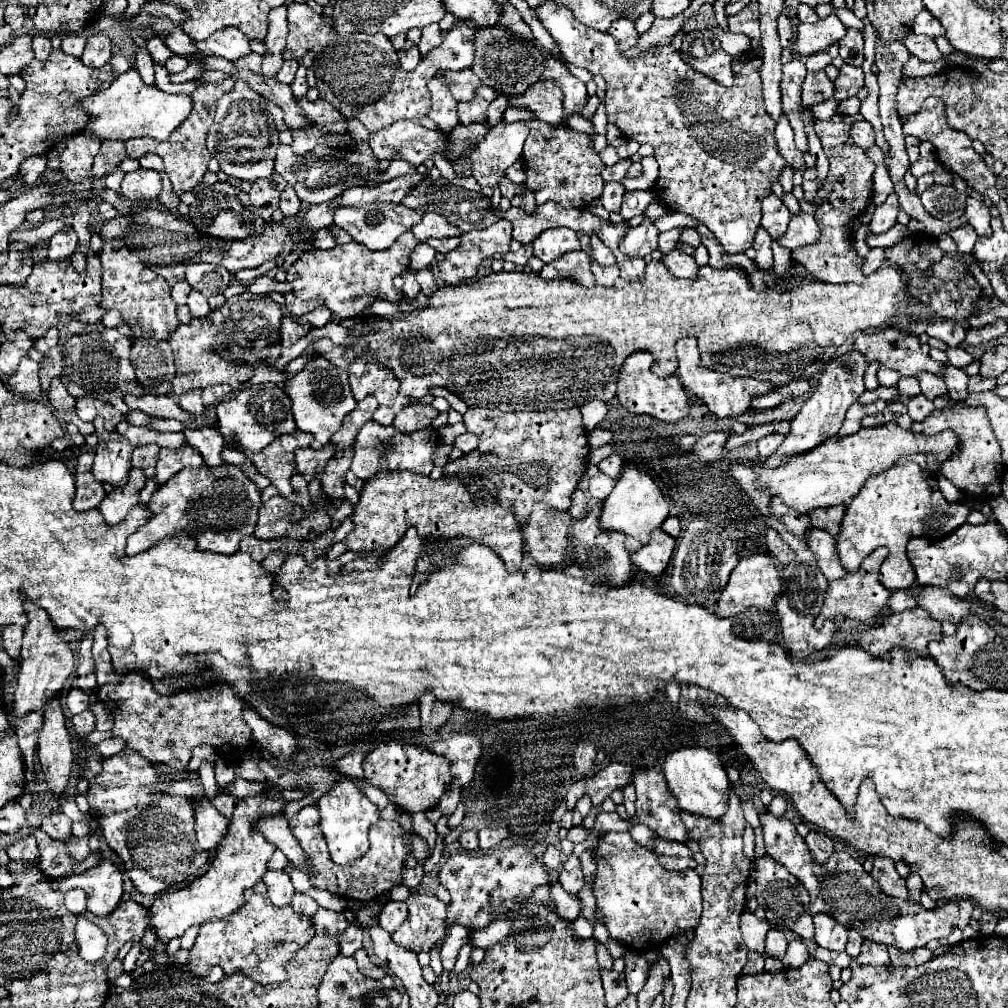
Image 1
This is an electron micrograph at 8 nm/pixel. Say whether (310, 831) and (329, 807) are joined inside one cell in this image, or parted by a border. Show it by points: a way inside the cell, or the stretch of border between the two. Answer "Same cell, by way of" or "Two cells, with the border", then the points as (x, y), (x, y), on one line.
Two cells, with the border (316, 805), (319, 810), (320, 826), (326, 837), (330, 856), (339, 865), (349, 864), (366, 854), (369, 850), (369, 829), (381, 818)

